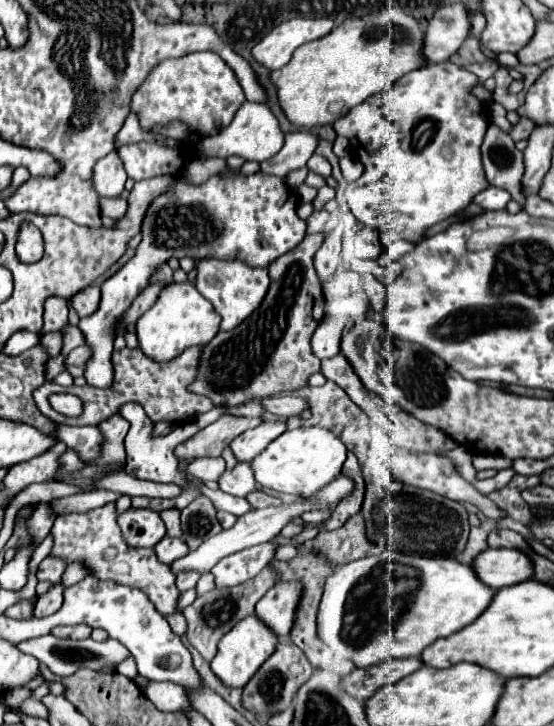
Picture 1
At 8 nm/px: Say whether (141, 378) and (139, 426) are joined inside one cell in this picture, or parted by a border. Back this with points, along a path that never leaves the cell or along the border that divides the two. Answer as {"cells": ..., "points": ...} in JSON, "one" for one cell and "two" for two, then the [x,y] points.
{"cells":"two","points":[[118,414],[119,408],[123,404],[136,402],[140,403],[146,415],[155,422]]}

